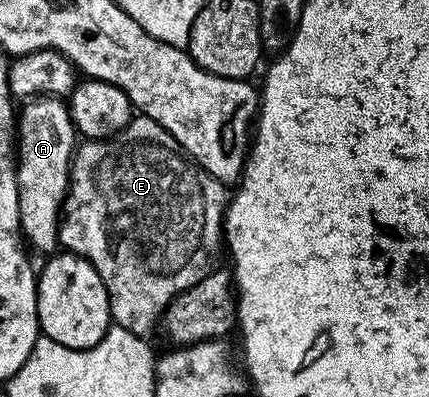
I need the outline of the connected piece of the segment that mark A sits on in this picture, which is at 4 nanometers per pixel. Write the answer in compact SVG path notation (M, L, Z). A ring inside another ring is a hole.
M40 96L21 105L16 116L18 223L25 243L31 249L39 248L45 254L50 254L59 247L58 226L64 211L75 151L76 129L65 99Z

